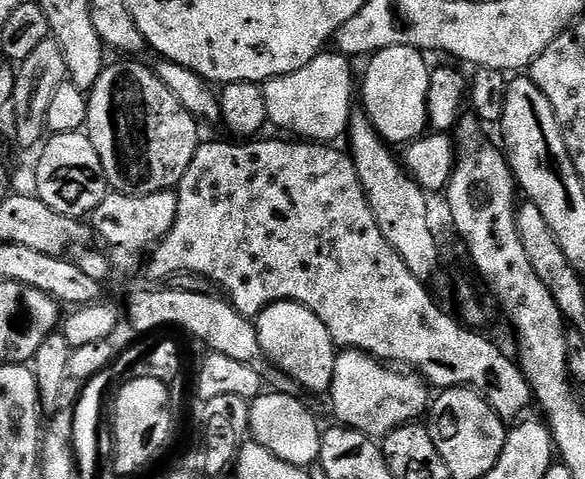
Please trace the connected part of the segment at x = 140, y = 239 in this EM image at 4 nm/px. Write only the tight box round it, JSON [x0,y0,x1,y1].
[92,190,178,272]

